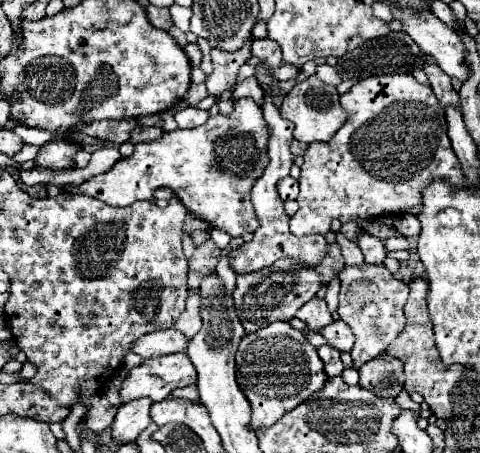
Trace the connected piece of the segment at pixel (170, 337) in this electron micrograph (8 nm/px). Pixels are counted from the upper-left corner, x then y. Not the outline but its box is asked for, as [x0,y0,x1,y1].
[132,329,190,359]

